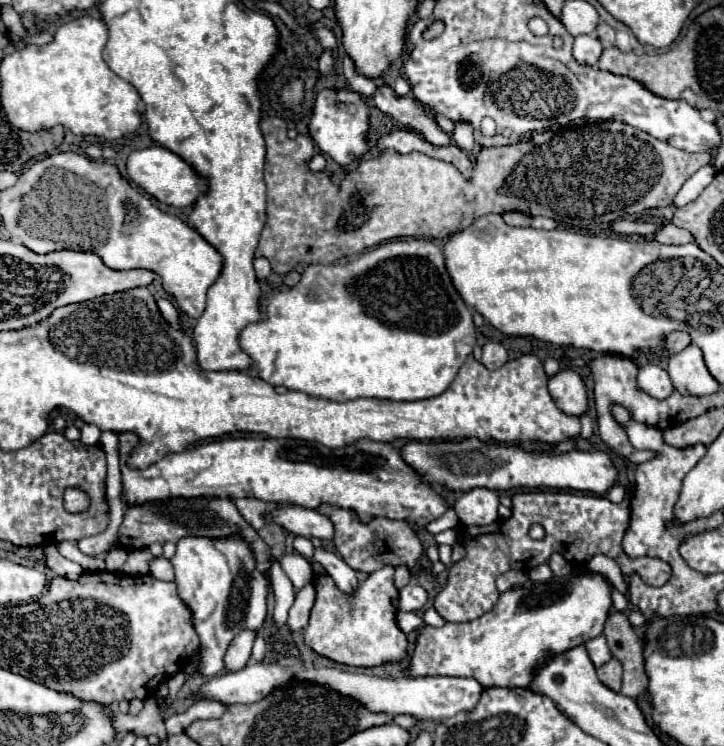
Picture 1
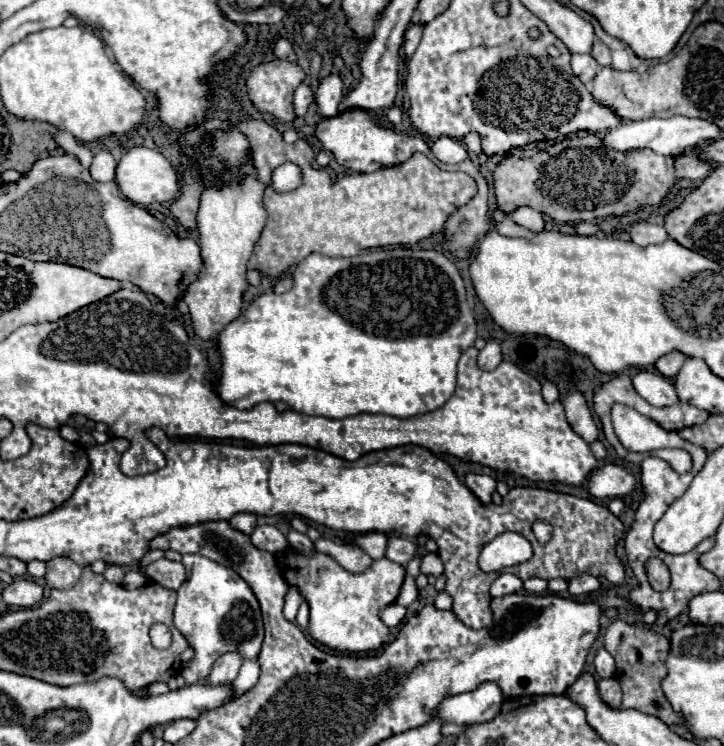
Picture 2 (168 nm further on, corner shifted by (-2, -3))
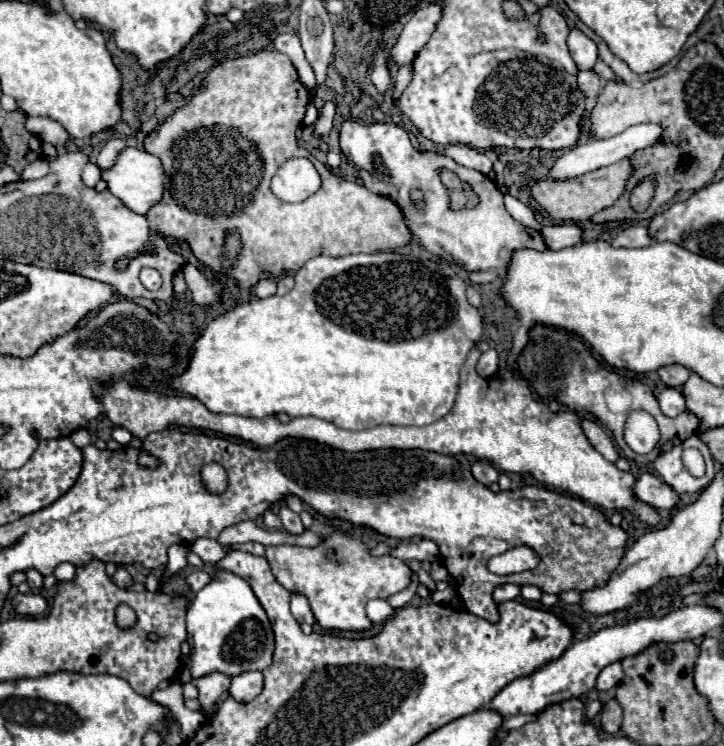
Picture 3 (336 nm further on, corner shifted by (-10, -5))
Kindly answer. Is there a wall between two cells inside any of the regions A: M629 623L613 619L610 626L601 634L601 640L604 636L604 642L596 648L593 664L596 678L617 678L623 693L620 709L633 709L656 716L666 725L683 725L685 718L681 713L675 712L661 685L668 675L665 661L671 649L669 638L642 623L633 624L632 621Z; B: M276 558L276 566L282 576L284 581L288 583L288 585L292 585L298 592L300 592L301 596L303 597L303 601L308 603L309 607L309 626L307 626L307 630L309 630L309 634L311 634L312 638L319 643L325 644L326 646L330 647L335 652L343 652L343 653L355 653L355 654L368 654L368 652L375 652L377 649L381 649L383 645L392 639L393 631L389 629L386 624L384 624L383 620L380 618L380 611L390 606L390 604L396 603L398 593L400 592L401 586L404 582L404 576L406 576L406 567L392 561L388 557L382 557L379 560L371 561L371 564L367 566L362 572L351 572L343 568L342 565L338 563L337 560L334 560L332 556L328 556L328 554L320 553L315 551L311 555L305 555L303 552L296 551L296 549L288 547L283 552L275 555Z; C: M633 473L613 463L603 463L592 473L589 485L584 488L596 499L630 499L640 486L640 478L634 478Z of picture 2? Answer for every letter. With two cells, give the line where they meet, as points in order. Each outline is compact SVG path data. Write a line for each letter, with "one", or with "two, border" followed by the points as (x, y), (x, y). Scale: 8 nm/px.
A: two, border (600, 645), (611, 655), (614, 661), (615, 676)
B: one
C: one

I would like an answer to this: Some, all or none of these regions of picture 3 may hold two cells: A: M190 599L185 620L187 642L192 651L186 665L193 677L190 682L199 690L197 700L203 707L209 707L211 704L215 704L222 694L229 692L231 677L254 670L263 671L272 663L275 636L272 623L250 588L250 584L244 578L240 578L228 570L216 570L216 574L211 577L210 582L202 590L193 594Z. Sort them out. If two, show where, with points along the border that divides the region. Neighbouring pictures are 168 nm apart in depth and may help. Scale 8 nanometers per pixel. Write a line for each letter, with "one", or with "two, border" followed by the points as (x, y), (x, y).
A: two, border (231, 676), (215, 670), (198, 677), (193, 677)

